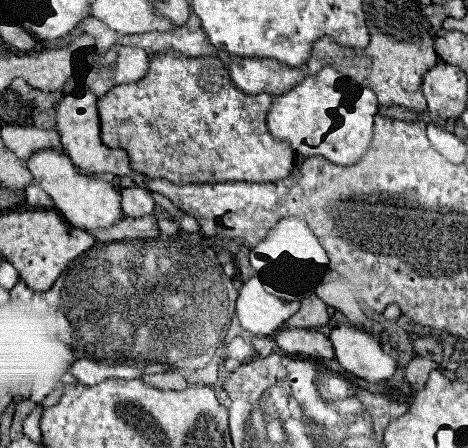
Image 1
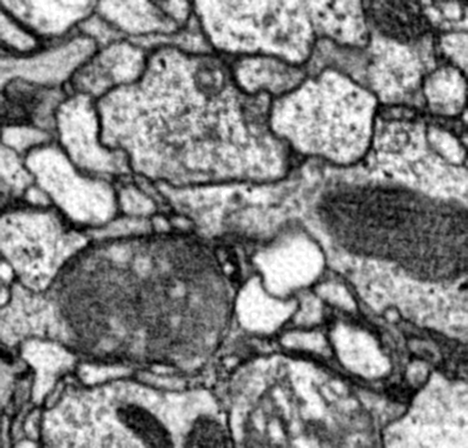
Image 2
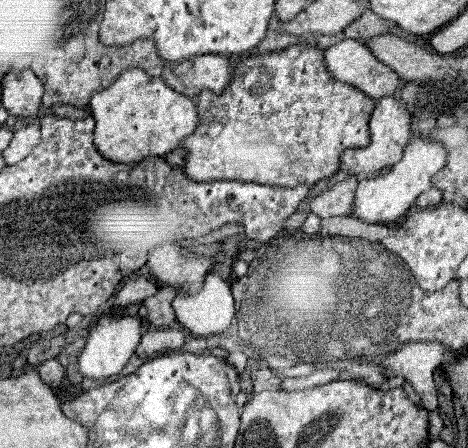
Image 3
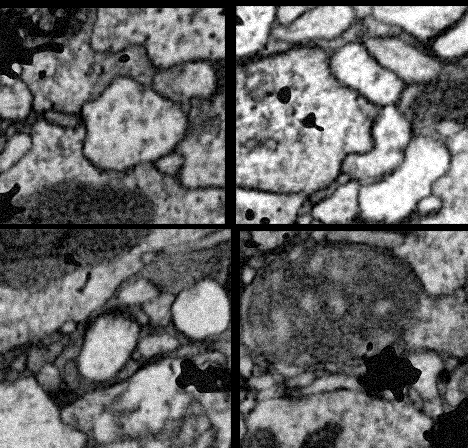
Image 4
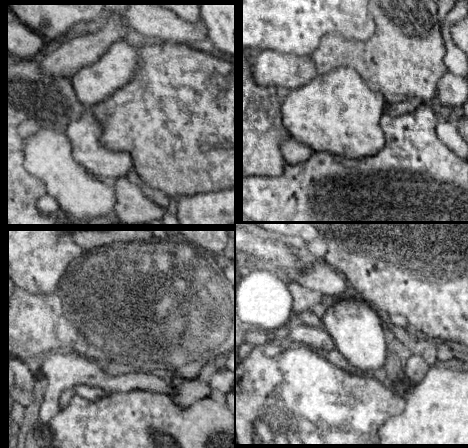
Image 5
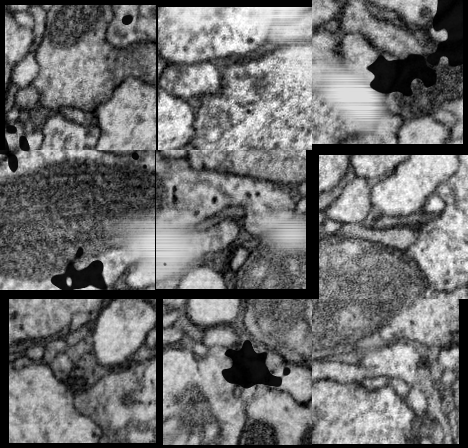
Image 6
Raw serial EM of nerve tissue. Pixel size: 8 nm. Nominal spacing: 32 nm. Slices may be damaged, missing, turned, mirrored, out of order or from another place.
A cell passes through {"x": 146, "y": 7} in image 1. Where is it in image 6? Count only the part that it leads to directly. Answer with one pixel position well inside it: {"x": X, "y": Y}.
{"x": 312, "y": 12}

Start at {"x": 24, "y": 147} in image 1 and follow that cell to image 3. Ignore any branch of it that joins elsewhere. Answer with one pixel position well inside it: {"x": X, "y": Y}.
{"x": 458, "y": 137}

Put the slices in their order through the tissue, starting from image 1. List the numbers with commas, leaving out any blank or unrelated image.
1, 2, 3, 4, 5, 6

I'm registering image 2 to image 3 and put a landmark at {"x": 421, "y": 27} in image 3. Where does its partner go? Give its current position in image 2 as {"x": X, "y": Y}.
{"x": 46, "y": 27}

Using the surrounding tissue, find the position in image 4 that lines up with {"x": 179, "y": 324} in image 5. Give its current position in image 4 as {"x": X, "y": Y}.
{"x": 302, "y": 325}

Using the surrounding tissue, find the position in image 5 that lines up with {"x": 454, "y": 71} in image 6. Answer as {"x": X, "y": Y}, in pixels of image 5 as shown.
{"x": 15, "y": 82}

